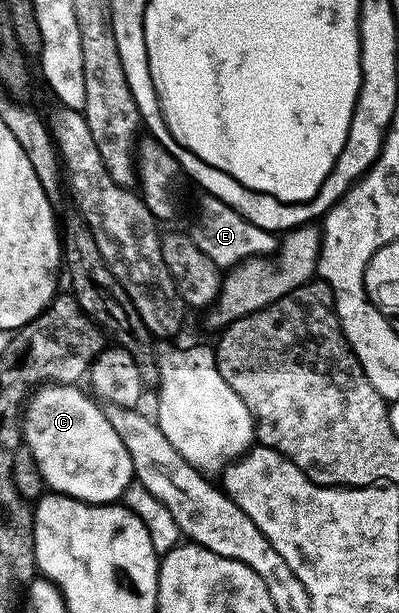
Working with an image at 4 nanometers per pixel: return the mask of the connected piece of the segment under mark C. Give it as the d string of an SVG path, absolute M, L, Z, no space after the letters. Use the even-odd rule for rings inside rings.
M76 383L39 386L22 409L22 441L51 492L91 505L110 505L119 502L134 481L130 451L118 439L118 431L110 427L103 408L96 406L78 386Z

